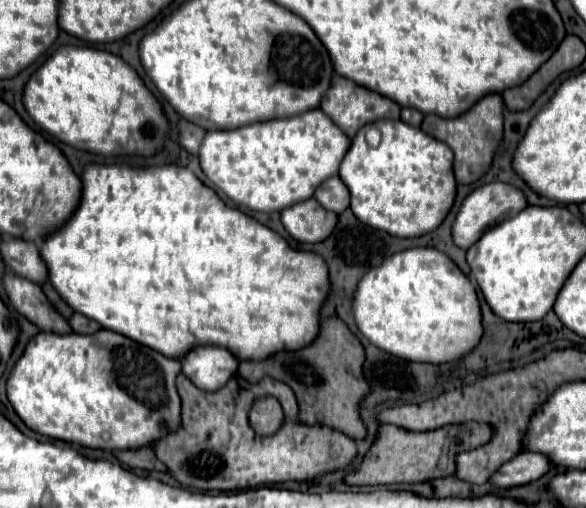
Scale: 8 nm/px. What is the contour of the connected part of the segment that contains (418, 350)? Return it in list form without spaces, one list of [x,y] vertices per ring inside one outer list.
[[[408,248],[370,268],[352,298],[358,330],[376,348],[412,362],[442,364],[470,352],[480,336],[480,304],[474,286],[436,248]]]

